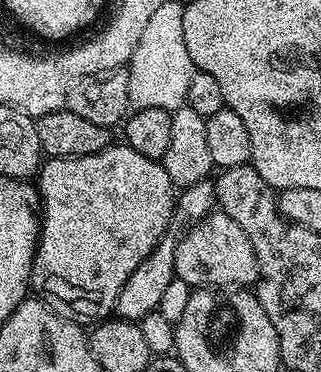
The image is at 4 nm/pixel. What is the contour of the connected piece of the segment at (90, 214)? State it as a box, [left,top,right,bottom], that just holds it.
[29,145,175,321]

